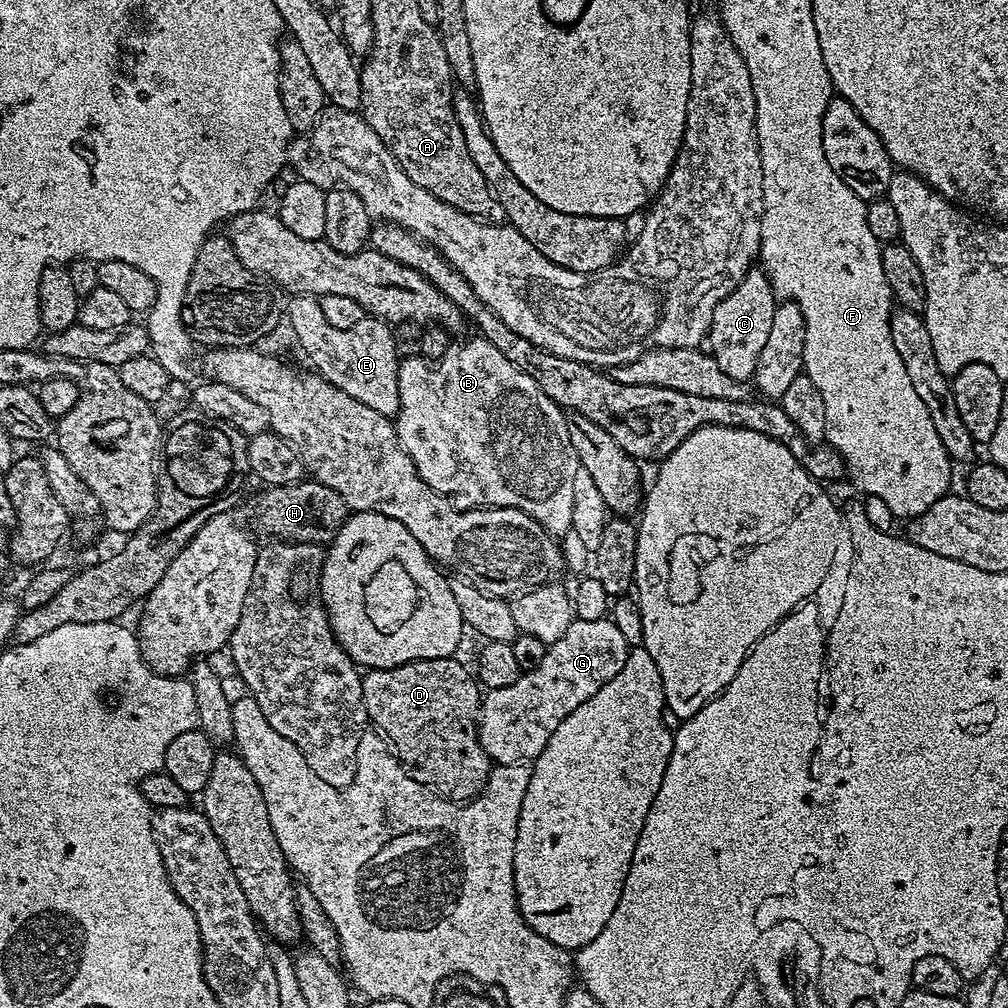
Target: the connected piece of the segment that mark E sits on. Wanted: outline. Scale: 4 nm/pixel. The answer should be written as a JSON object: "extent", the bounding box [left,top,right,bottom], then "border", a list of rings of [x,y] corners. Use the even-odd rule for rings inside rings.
{"extent":[286,295,400,418],"border":[[[293,295],[286,304],[286,324],[292,327],[304,356],[311,367],[325,380],[338,386],[350,398],[358,398],[370,410],[392,418],[400,410],[398,390],[398,370],[400,360],[394,350],[392,328],[383,320],[366,318],[350,330],[337,330],[326,322],[322,315],[322,306],[315,296]]]}

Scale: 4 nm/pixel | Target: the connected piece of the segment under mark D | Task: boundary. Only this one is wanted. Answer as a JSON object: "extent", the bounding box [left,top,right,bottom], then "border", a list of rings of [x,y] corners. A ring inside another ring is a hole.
{"extent":[362,656,490,802],"border":[[[447,656],[446,658],[434,658],[433,660],[411,660],[409,664],[400,664],[397,668],[374,668],[363,673],[362,694],[364,695],[364,708],[368,712],[368,719],[386,737],[389,745],[394,749],[396,757],[408,771],[408,776],[414,778],[414,782],[421,784],[423,788],[429,789],[438,796],[453,802],[467,802],[480,795],[486,787],[490,761],[480,745],[478,739],[478,713],[482,703],[482,688],[474,679],[473,673],[468,672],[459,664],[459,659]]]}

